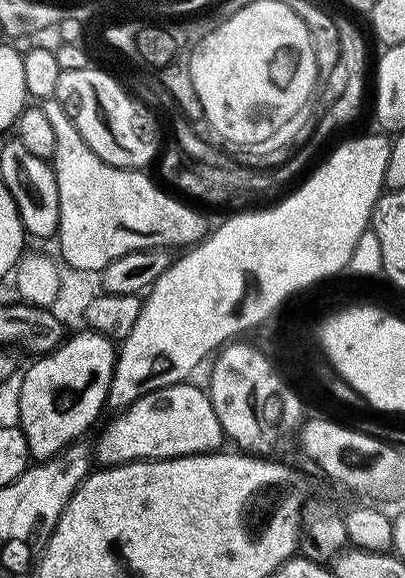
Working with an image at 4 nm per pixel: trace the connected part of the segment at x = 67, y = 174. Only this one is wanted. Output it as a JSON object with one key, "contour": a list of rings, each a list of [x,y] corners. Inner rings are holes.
{"contour":[[[54,98],[41,100],[38,107],[52,123],[55,135],[50,163],[58,182],[58,252],[64,255],[65,265],[103,273],[106,265],[131,252],[147,248],[172,250],[175,244],[192,246],[204,239],[203,218],[194,209],[187,208],[183,199],[167,196],[163,187],[156,188],[147,171],[115,168],[102,162],[102,158],[86,146],[86,138],[78,134],[78,126],[74,126],[70,114],[66,114],[62,102]]]}

